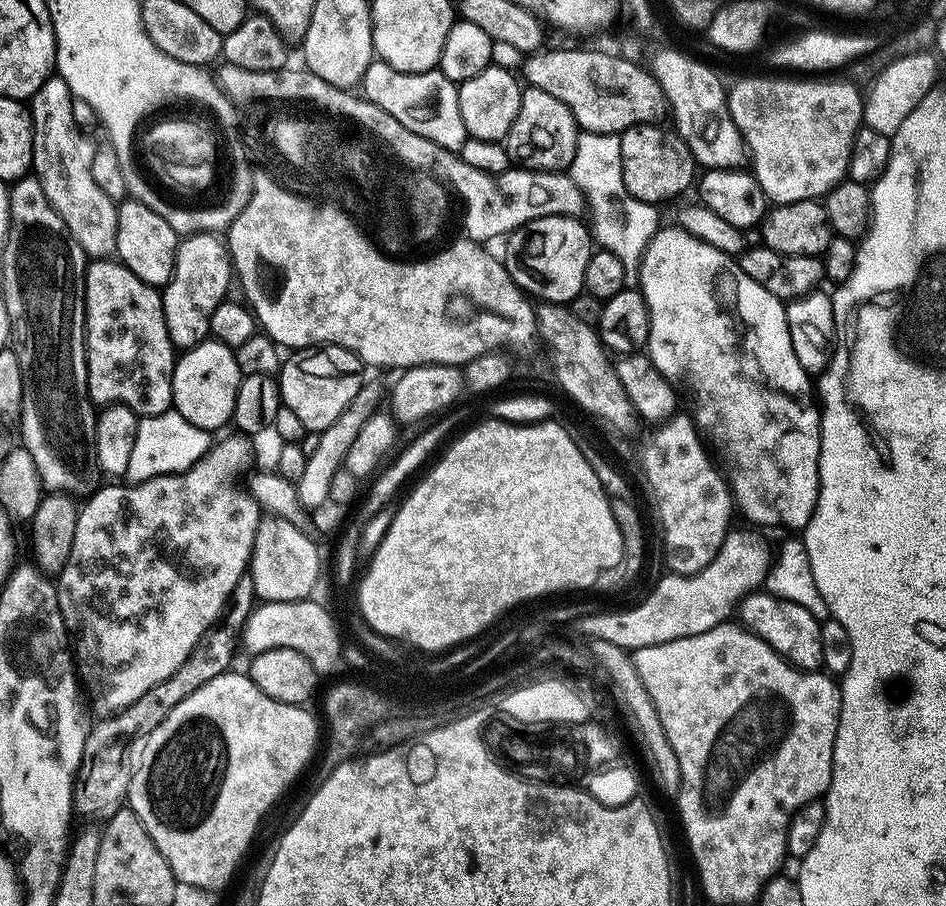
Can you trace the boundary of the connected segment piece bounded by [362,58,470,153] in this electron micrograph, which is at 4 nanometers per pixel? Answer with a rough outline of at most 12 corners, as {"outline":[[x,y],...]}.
{"outline":[[376,58],[363,99],[460,153],[470,139],[458,85],[439,70]]}

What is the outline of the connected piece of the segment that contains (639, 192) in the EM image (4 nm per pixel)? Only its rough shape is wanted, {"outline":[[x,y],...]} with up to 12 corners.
{"outline":[[660,124],[619,133],[622,180],[662,205],[693,187],[687,142]]}

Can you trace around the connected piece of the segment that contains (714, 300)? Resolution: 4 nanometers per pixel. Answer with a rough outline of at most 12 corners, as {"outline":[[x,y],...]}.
{"outline":[[664,226],[646,354],[739,515],[803,530],[820,405],[785,301]]}

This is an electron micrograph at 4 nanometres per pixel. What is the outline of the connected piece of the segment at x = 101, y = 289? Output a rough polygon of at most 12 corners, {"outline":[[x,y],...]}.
{"outline":[[119,259],[84,270],[93,404],[172,408],[164,297]]}

